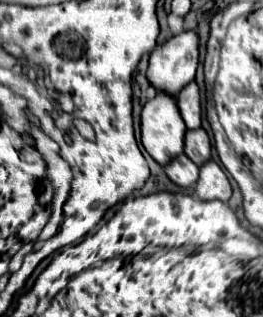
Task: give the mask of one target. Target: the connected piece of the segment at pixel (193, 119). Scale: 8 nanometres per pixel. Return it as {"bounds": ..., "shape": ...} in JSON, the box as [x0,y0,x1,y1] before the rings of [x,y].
{"bounds":[177,81,201,129],"shape":[[[191,81],[183,91],[177,95],[177,107],[185,121],[187,129],[199,129],[201,125],[201,107],[199,107],[199,89],[197,83]]]}

